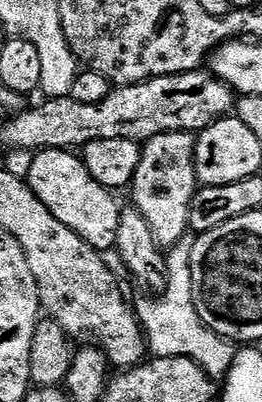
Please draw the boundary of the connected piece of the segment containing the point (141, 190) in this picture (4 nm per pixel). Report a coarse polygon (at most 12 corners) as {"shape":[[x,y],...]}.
{"shape":[[196,137],[141,147],[132,205],[162,247],[190,233]]}

